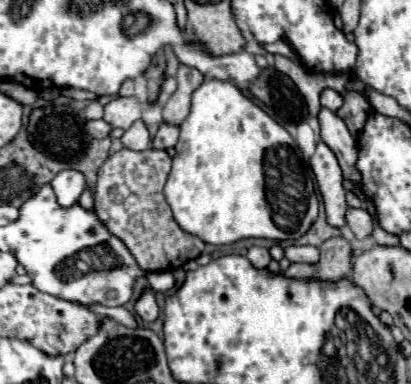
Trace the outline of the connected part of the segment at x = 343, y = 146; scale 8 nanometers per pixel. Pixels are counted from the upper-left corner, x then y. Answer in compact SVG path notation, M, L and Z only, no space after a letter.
M321 108L317 118L319 118L319 126L321 126L321 140L337 156L343 174L359 186L361 174L355 168L355 160L357 160L357 142L355 142L355 138L351 136L351 132L347 130L345 124L337 126L339 118L337 118L337 114L333 110Z

